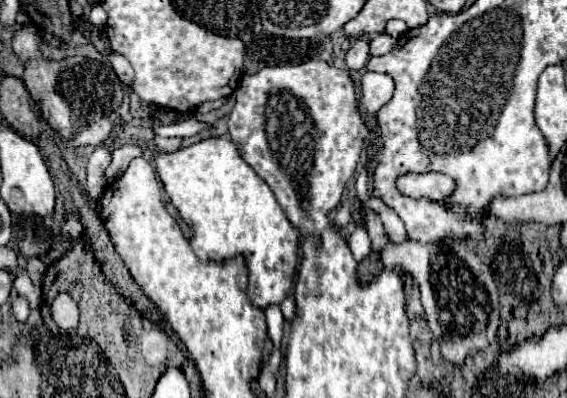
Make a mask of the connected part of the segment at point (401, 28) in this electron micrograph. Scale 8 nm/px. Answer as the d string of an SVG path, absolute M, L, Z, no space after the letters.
M391 19L391 21L387 21L387 27L385 27L385 33L387 35L391 35L391 37L399 37L399 35L403 35L407 31L407 25L405 25L405 21L399 21L399 19Z

